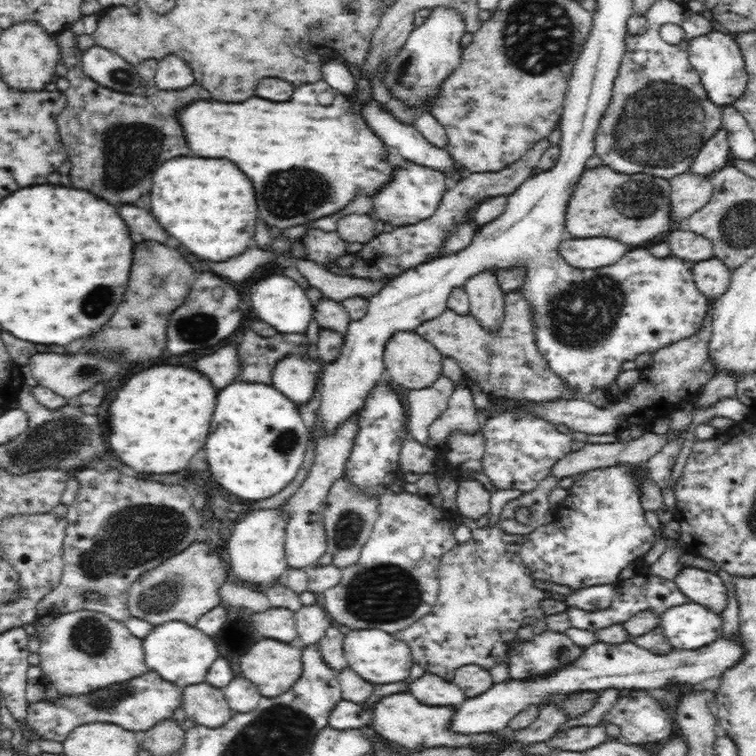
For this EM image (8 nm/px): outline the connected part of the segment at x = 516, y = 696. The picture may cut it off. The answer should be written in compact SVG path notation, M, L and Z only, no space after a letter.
M718 637L713 643L705 647L697 648L694 651L672 649L668 653L654 653L649 649L640 648L632 641L606 644L605 642L596 642L589 647L585 647L580 658L569 666L561 667L560 670L552 671L541 677L532 677L526 680L508 679L504 682L494 683L486 692L466 700L454 712L450 720L450 731L454 734L476 735L490 734L494 731L502 731L507 724L520 712L526 709L530 704L542 704L546 696L554 694L576 692L578 689L606 690L607 688L632 689L632 690L652 690L654 688L664 689L666 684L693 685L708 680L712 677L720 677L721 674L738 664L744 658L744 645L742 640Z

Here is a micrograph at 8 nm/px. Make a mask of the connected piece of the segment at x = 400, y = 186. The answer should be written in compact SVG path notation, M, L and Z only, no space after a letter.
M412 162L410 168L392 172L392 178L374 194L374 206L378 206L374 212L383 222L390 222L390 228L416 224L436 212L449 185L444 173Z

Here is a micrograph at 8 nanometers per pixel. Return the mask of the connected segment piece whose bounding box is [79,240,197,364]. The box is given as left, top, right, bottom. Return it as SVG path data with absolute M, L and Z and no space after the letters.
M156 241L135 243L130 277L126 293L114 316L106 326L92 338L84 342L80 351L86 354L106 355L110 359L122 359L124 362L144 362L158 358L167 346L168 319L175 308L184 304L193 283L196 272L184 256Z

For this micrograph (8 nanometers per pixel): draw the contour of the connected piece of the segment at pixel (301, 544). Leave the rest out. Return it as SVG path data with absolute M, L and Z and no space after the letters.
M354 411L353 415L350 415L332 435L322 435L317 438L315 457L308 477L288 502L280 506L286 527L285 558L290 569L307 569L316 566L319 559L327 552L327 536L323 530L325 500L334 481L344 476L344 468L350 458L354 438L358 434L358 420L358 412Z

